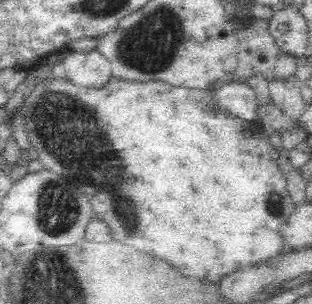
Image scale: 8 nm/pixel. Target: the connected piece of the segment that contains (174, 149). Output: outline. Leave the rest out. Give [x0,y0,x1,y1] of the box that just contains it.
[19,77,296,286]

